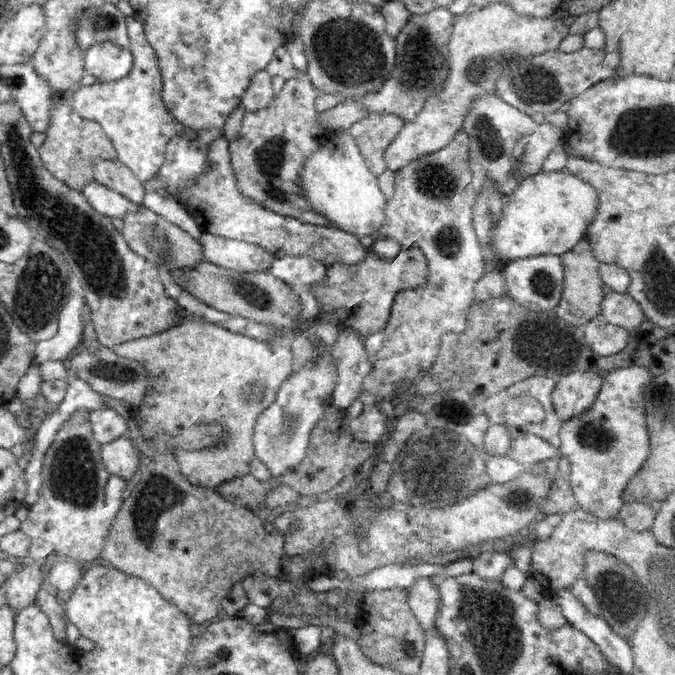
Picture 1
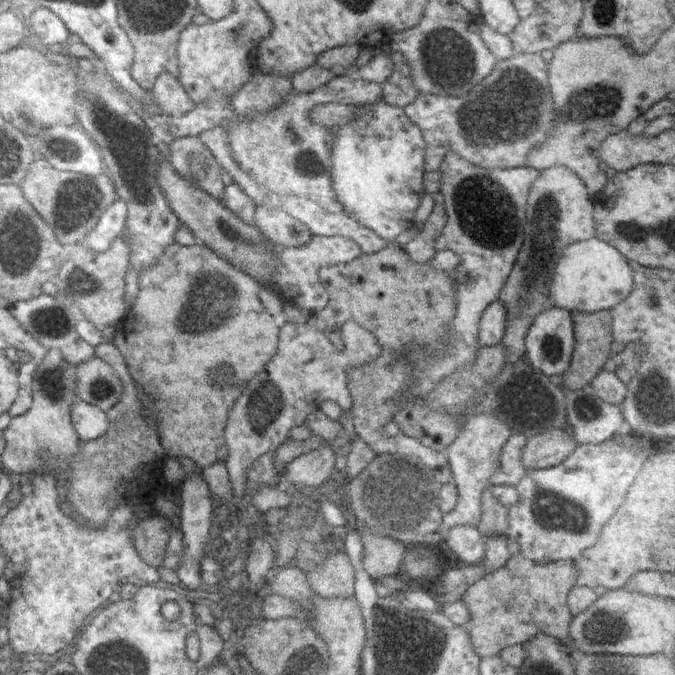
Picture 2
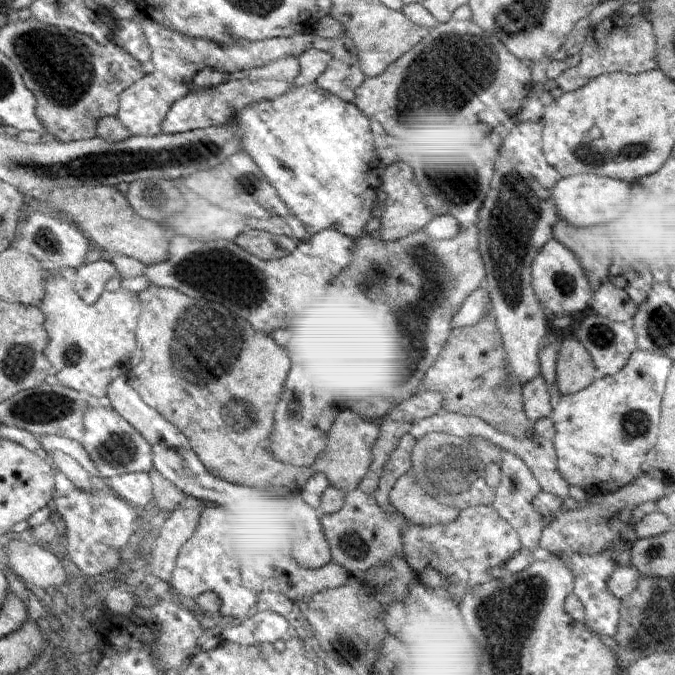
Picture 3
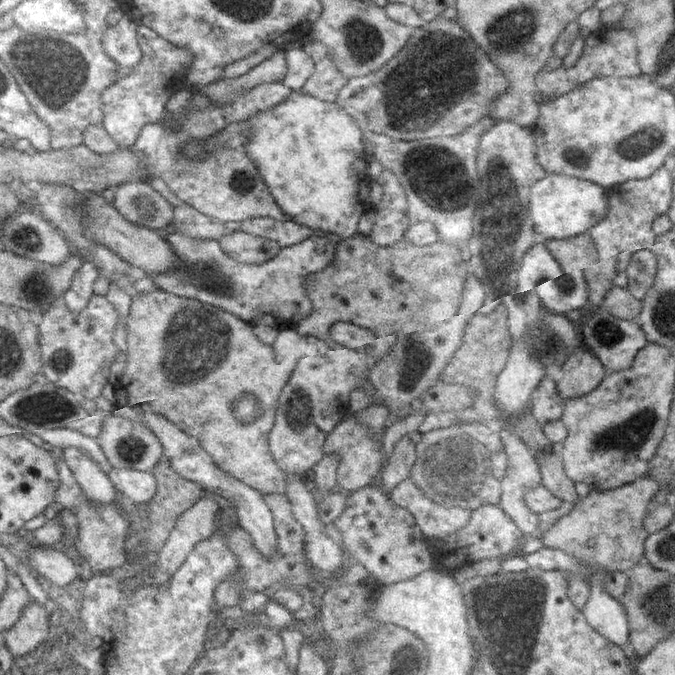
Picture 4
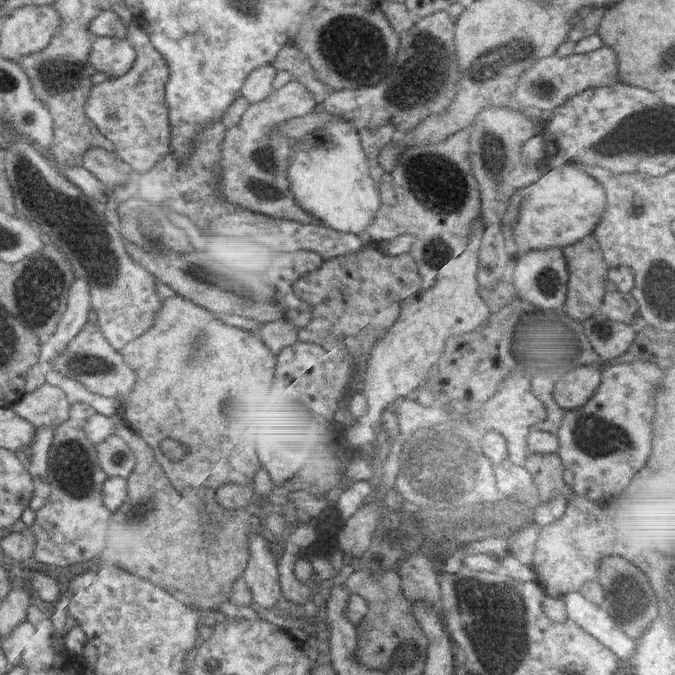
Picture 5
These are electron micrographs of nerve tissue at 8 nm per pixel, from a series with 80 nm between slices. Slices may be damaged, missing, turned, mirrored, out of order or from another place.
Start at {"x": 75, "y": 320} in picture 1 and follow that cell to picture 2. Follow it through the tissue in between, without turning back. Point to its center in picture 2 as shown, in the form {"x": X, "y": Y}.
{"x": 111, "y": 226}

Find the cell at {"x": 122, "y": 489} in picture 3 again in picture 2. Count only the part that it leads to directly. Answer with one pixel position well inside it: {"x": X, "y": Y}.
{"x": 90, "y": 423}

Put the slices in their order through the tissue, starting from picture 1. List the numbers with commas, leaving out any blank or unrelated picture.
1, 5, 2, 4, 3

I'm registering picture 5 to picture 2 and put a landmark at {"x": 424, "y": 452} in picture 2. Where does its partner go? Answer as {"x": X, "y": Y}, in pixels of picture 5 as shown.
{"x": 459, "y": 417}

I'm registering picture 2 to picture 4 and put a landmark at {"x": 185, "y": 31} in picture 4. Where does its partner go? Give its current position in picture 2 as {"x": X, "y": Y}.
{"x": 286, "y": 0}

